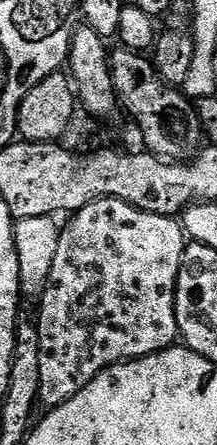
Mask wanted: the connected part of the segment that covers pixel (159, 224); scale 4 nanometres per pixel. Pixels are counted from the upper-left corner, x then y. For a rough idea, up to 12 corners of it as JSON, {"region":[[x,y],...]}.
{"region":[[101,197],[63,224],[38,399],[169,349],[181,220]]}

